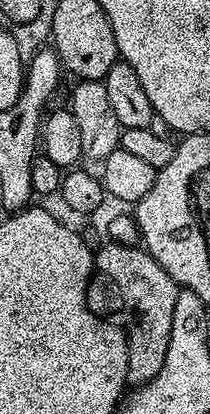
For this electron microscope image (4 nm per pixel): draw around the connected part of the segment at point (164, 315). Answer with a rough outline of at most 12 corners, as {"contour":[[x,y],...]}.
{"contour":[[104,243],[93,268],[111,283],[133,340],[173,337],[180,292],[146,248]]}

